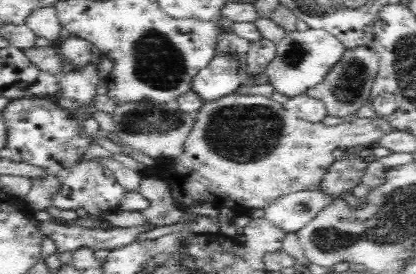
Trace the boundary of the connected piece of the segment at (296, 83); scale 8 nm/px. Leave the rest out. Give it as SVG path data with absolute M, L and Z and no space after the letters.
M309 27L305 31L295 30L286 33L279 42L276 42L275 58L267 66L266 72L276 92L289 98L296 97L323 82L329 70L343 58L346 49L337 37L323 29Z

